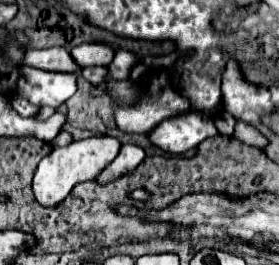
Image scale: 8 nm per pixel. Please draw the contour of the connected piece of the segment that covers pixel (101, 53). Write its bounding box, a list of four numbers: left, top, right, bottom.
[70,43,114,67]

